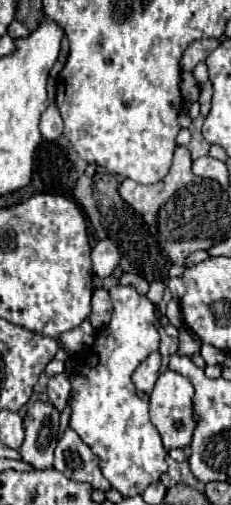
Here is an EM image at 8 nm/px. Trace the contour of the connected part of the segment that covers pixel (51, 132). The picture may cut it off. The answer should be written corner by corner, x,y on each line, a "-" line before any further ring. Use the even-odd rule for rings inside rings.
50,104
40,118
40,132
46,140
58,140
62,136
62,130
64,130
62,116
60,116
56,104

